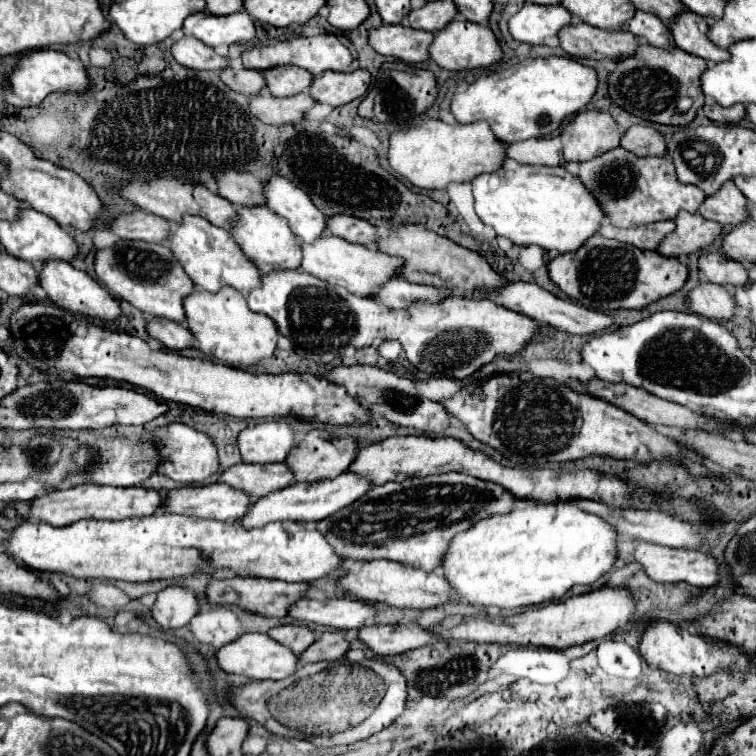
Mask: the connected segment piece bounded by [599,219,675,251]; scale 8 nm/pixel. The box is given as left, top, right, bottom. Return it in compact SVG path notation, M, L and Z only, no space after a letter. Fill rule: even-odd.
M659 221L659 223L651 223L651 225L641 225L635 229L619 229L613 227L611 223L603 223L599 235L605 235L607 239L615 239L621 243L629 243L635 245L639 249L657 249L659 243L671 233L675 231L675 221Z

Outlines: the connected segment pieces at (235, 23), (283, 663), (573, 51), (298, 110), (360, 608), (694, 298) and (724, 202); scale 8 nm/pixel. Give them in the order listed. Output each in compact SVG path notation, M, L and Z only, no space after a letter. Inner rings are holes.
M245 11L231 13L225 17L215 17L209 13L195 13L185 19L183 29L207 43L209 47L247 43L255 37L255 23Z
M243 633L235 641L219 647L215 655L223 671L251 679L285 679L299 667L299 657L291 649L283 647L281 643L273 641L269 635L263 633Z
M575 23L563 27L559 33L561 47L571 57L587 57L587 59L613 59L633 55L639 47L639 39L627 31L603 31L591 27L587 23Z
M261 91L255 97L249 97L251 113L269 125L287 125L299 123L305 119L305 111L315 105L315 99L307 93L299 93L293 97L273 97L269 91Z
M299 599L287 611L289 619L301 623L315 623L333 629L361 629L367 619L373 619L373 609L363 601L351 599Z
M701 283L691 291L691 311L715 321L729 321L735 313L735 297L721 285Z
M727 181L719 193L705 199L705 203L699 207L699 215L721 225L745 223L749 219L747 197L735 187L733 181Z

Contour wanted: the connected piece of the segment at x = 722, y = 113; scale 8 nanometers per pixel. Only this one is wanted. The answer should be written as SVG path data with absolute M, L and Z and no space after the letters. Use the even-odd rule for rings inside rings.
M707 99L703 111L705 111L705 117L715 123L739 123L745 117L745 107L739 103L733 107L721 107L719 103Z

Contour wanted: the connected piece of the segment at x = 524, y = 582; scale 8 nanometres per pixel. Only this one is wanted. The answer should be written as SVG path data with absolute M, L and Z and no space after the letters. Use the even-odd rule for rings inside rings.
M549 503L549 505L533 505L525 509L515 509L507 515L491 515L475 527L463 531L463 535L455 535L447 555L443 555L443 575L447 583L451 583L455 595L471 605L481 609L501 609L515 611L531 605L541 605L549 601L559 601L573 585L587 585L599 581L617 559L615 553L617 533L605 523L601 517L581 511L567 503Z

